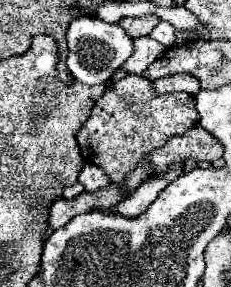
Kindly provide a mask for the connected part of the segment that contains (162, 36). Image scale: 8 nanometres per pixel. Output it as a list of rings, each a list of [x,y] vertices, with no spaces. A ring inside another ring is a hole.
[[[159,21],[159,23],[153,27],[153,31],[149,33],[149,37],[155,39],[155,41],[159,41],[159,43],[163,43],[165,47],[169,47],[169,45],[175,41],[173,33],[175,33],[175,29],[173,29],[171,23],[163,23],[163,21]]]

